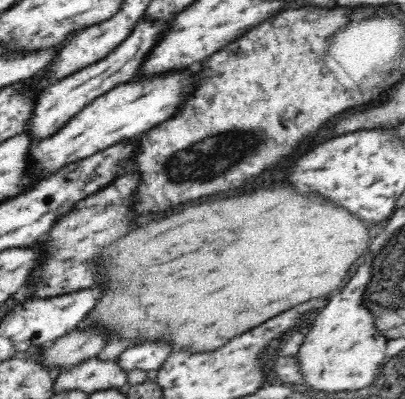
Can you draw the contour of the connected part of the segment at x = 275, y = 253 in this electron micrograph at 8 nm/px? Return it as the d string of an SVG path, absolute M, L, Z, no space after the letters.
M291 185L279 189L259 189L241 197L215 197L215 201L205 201L201 207L195 205L163 217L131 231L117 243L111 243L101 253L105 273L99 283L107 283L107 295L101 297L91 315L87 315L85 325L103 325L119 339L163 339L173 343L176 349L197 352L216 350L281 311L337 289L349 267L365 253L370 228L371 225L367 225L364 219L351 215L338 203L335 205L319 195L305 197Z

